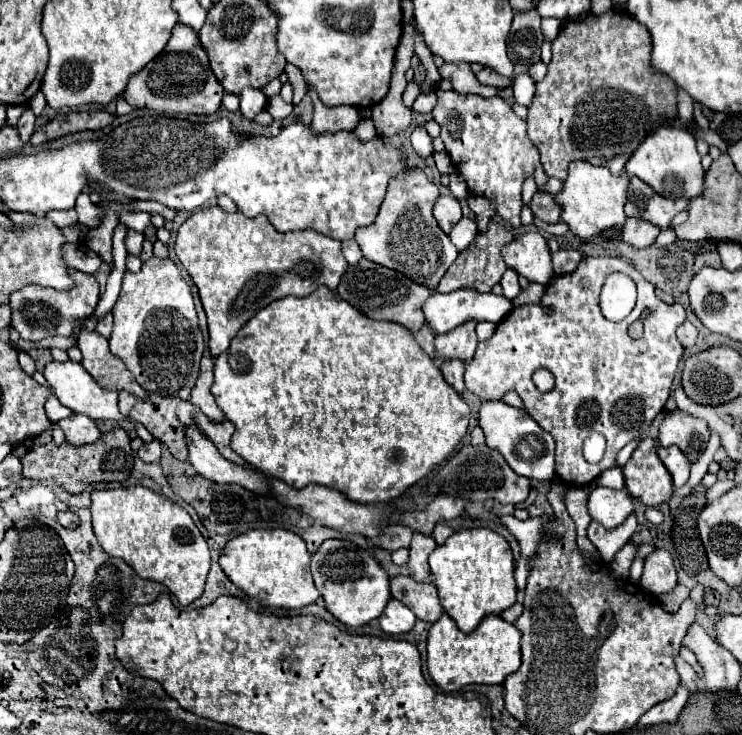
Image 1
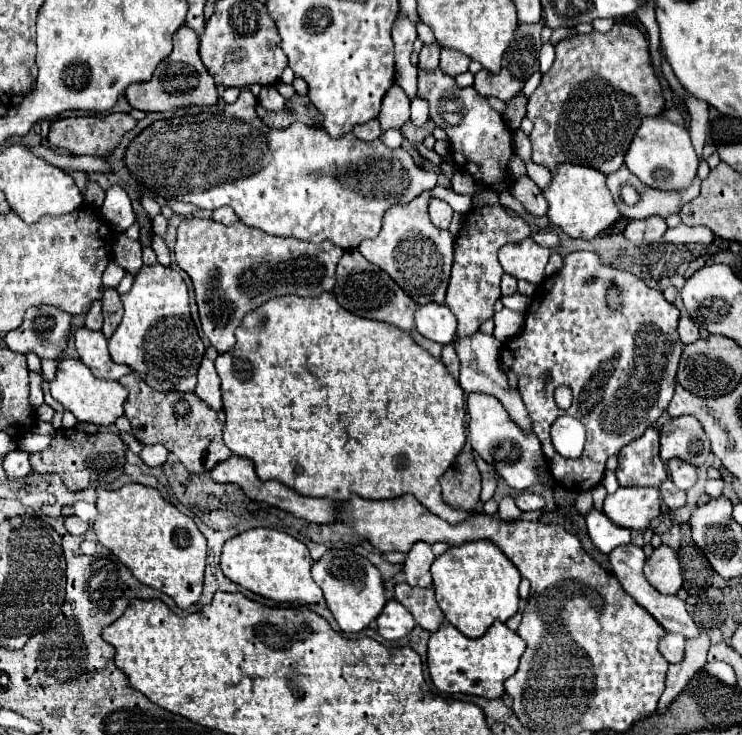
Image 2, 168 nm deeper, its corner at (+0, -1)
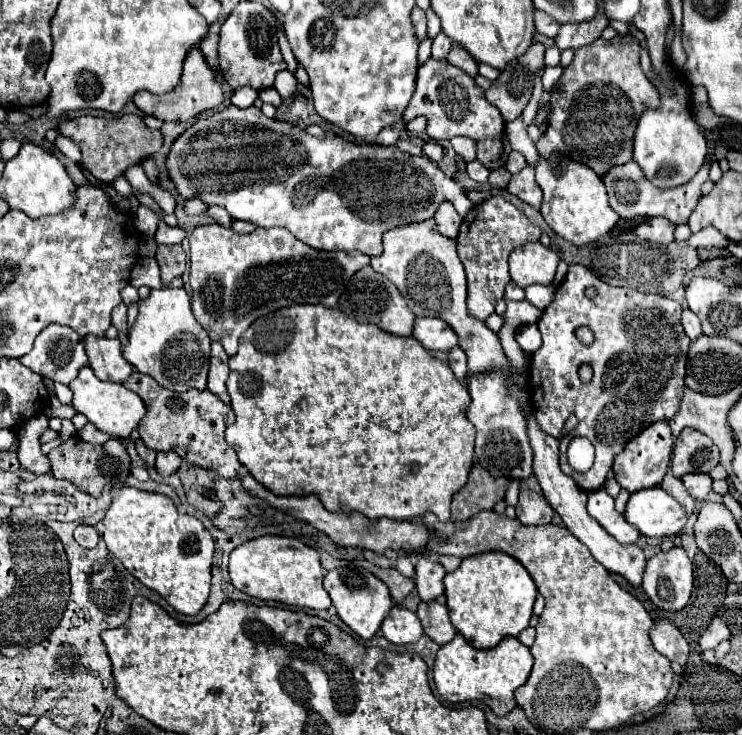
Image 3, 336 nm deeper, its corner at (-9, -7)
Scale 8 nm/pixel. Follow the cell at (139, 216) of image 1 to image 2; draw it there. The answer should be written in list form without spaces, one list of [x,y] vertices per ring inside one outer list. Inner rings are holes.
[[[113,185],[107,189],[107,197],[101,207],[101,213],[107,221],[107,225],[119,233],[123,233],[125,229],[129,229],[135,223],[135,213],[131,209],[129,195],[119,185]]]

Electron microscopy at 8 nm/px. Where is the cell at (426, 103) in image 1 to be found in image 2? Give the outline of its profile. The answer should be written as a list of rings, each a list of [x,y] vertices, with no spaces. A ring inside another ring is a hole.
[[[415,97],[413,101],[411,101],[411,123],[415,125],[415,127],[421,127],[427,119],[429,119],[429,113],[427,113],[427,103],[425,101],[421,101],[419,97]]]

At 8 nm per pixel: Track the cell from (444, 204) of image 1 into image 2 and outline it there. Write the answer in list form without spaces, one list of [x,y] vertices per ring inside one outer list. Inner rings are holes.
[[[431,197],[429,199],[429,215],[431,215],[431,221],[435,227],[449,229],[451,219],[453,219],[453,209],[445,201]]]

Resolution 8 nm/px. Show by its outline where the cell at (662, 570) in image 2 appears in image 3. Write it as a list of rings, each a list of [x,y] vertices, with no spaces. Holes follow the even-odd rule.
[[[682,547],[656,553],[644,571],[642,589],[658,609],[680,611],[692,593],[692,561]]]

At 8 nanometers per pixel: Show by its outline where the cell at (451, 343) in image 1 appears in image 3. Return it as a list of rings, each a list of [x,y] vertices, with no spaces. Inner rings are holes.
[[[490,197],[488,201],[482,201],[468,211],[456,241],[458,241],[458,255],[462,259],[468,277],[466,303],[470,317],[478,321],[486,321],[494,313],[494,307],[498,299],[504,297],[504,287],[510,281],[508,255],[516,247],[538,239],[540,239],[540,229],[532,225],[524,213],[520,213],[514,205],[510,205],[502,197]]]

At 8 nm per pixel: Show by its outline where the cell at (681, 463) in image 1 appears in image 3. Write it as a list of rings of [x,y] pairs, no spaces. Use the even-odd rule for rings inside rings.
[[[688,473],[682,477],[682,481],[696,501],[704,501],[712,489],[712,479],[706,473]]]

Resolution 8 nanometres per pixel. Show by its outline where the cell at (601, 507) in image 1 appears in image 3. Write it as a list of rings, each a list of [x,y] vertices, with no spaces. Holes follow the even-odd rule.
[[[644,489],[630,495],[624,519],[646,537],[676,535],[686,525],[684,507],[664,489]]]

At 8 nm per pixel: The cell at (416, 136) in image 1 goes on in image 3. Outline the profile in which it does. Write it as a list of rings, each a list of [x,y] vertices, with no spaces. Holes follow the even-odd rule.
[[[428,141],[428,143],[424,145],[424,155],[426,155],[428,159],[432,159],[434,163],[438,163],[438,161],[444,157],[444,151],[442,151],[442,147],[440,147],[436,141]]]

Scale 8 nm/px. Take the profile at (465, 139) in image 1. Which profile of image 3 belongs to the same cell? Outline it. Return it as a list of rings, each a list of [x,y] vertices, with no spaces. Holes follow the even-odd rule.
[[[432,57],[418,69],[416,93],[404,111],[404,121],[408,123],[418,115],[424,115],[428,119],[426,133],[434,141],[452,139],[456,135],[482,141],[488,137],[496,139],[504,133],[502,113],[498,111],[498,107],[486,101],[484,91],[474,83],[474,79],[466,75],[462,69],[450,65],[448,61],[436,61]]]

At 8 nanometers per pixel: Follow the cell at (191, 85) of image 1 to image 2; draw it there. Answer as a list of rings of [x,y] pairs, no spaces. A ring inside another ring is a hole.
[[[179,27],[173,35],[173,51],[171,55],[157,65],[153,79],[147,83],[133,83],[125,89],[125,97],[129,97],[129,105],[139,111],[171,111],[177,107],[189,105],[215,105],[217,103],[217,87],[211,73],[205,69],[199,57],[199,37],[189,27]]]

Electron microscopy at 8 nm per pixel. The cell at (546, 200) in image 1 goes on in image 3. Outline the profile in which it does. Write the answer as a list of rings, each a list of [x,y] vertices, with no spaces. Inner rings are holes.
[[[526,165],[520,173],[512,175],[506,191],[516,195],[518,199],[522,199],[524,203],[532,205],[534,209],[540,209],[540,205],[542,205],[542,189],[534,181],[534,167],[530,167],[530,165]]]

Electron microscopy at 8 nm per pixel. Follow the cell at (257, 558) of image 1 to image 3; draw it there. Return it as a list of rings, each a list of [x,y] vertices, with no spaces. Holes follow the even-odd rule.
[[[264,535],[238,545],[230,553],[230,581],[238,591],[264,601],[280,601],[290,607],[328,609],[332,605],[330,595],[322,587],[324,571],[318,551],[304,545],[294,537]]]

